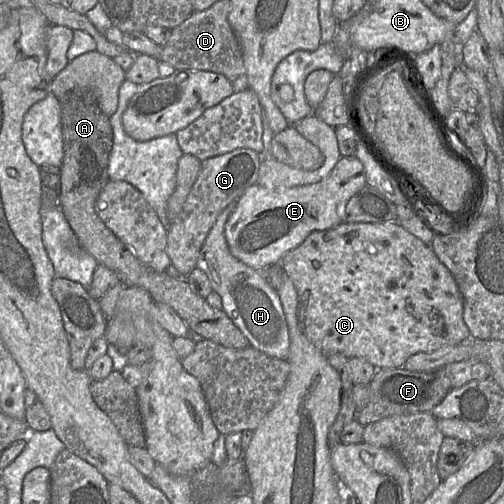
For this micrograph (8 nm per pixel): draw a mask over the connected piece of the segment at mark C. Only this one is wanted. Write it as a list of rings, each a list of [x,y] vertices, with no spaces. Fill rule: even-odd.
[[[399,221],[375,223],[341,222],[328,230],[313,231],[298,247],[283,256],[280,265],[297,290],[297,315],[300,328],[307,339],[324,354],[340,353],[347,358],[362,358],[377,369],[399,368],[414,354],[435,351],[443,346],[460,344],[472,338],[469,328],[463,319],[463,297],[453,275],[439,260],[432,248],[405,230]]]

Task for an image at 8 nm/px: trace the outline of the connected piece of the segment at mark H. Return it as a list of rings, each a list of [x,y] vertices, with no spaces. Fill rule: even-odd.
[[[232,202],[220,214],[216,224],[216,248],[211,242],[205,256],[197,261],[197,267],[205,272],[213,290],[222,298],[222,310],[248,339],[250,346],[269,357],[286,360],[290,337],[278,292],[270,286],[261,271],[237,259],[226,241],[225,224],[235,207],[236,202]]]

